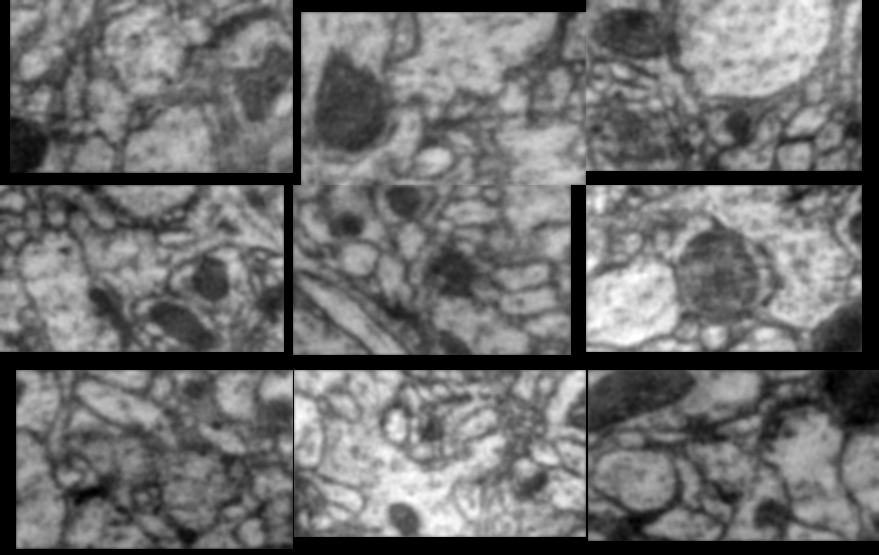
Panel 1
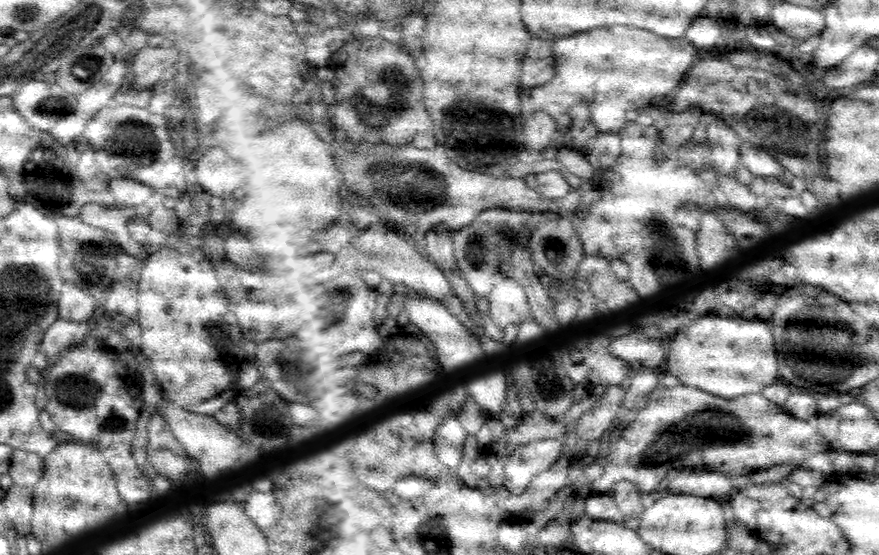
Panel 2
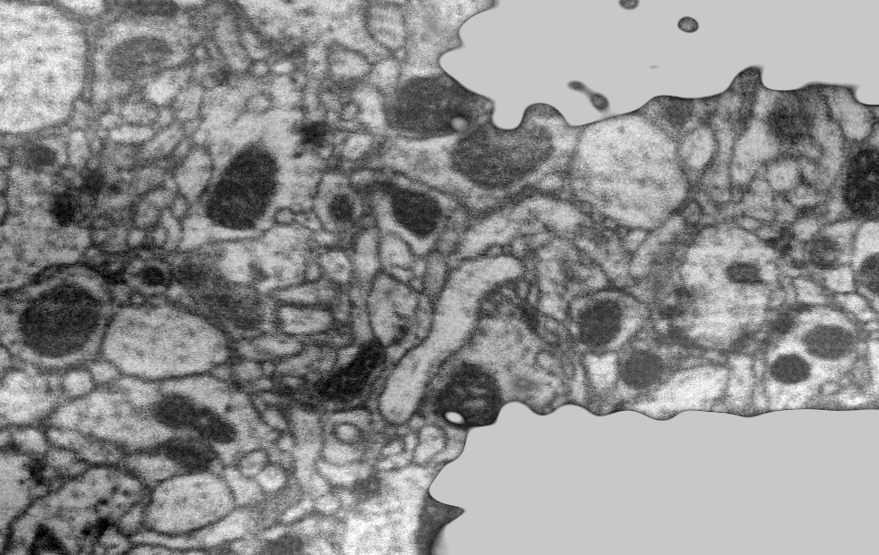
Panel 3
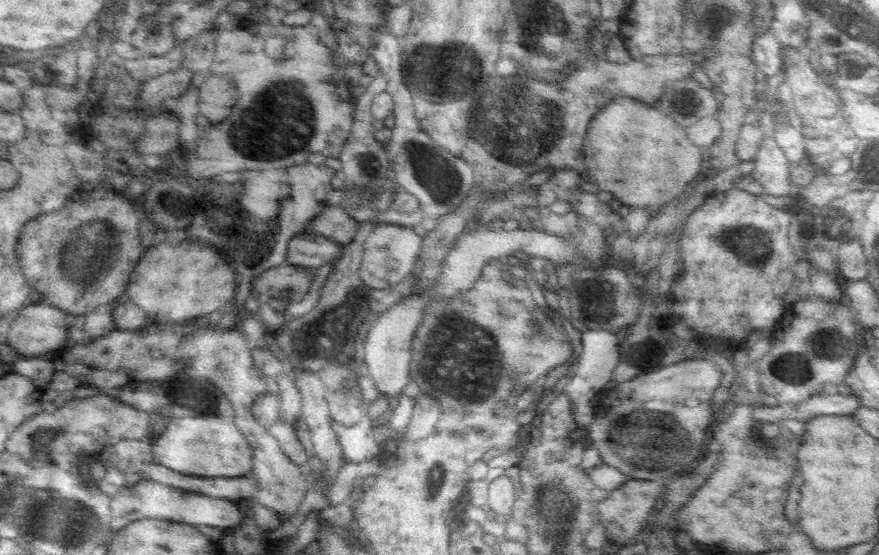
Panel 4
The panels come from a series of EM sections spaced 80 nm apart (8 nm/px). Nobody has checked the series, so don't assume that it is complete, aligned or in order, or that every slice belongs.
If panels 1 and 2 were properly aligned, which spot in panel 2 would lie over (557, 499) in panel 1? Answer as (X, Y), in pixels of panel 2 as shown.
(602, 554)

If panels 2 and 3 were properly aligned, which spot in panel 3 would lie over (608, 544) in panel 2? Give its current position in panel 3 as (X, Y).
(260, 513)

